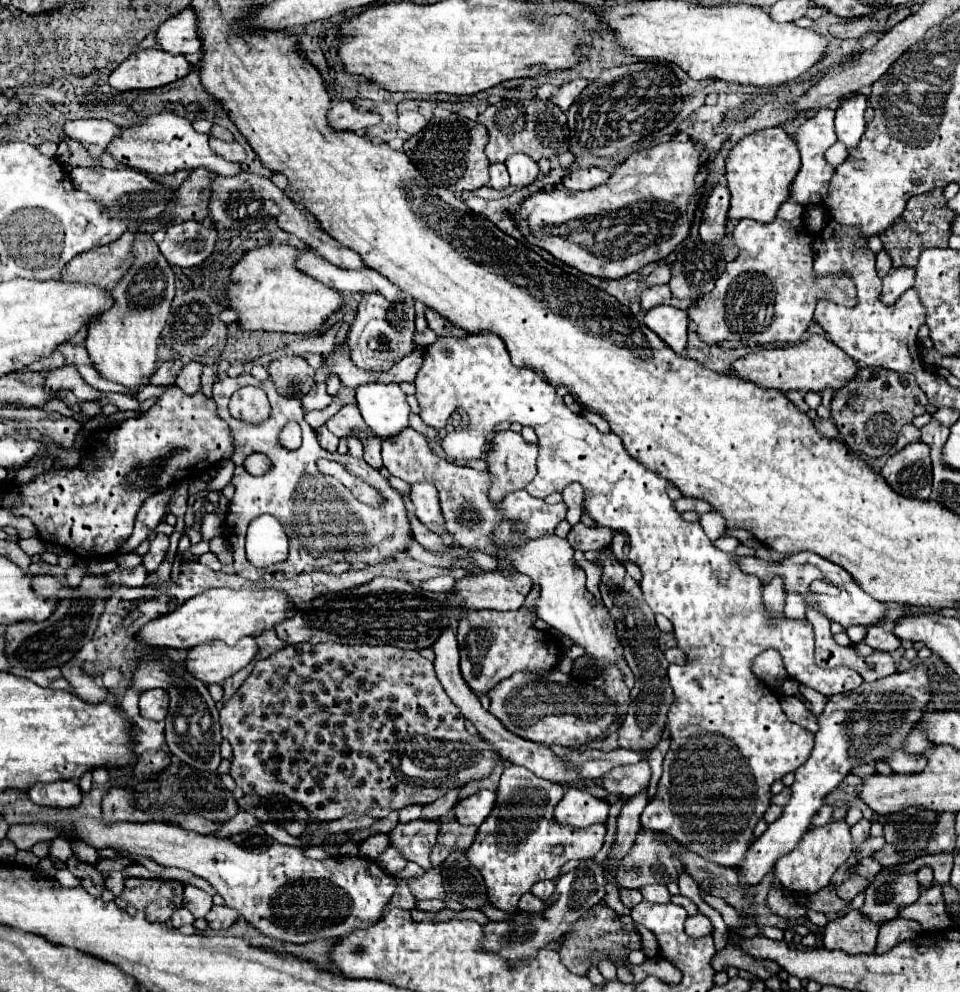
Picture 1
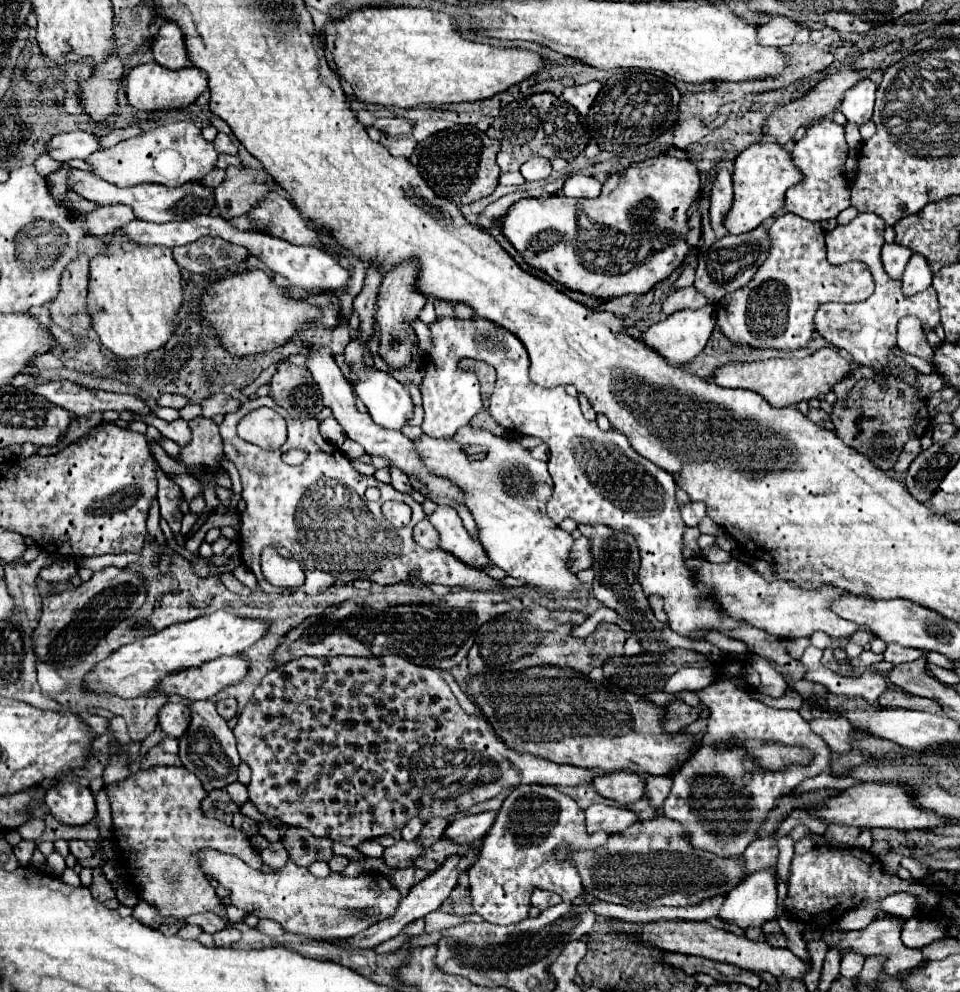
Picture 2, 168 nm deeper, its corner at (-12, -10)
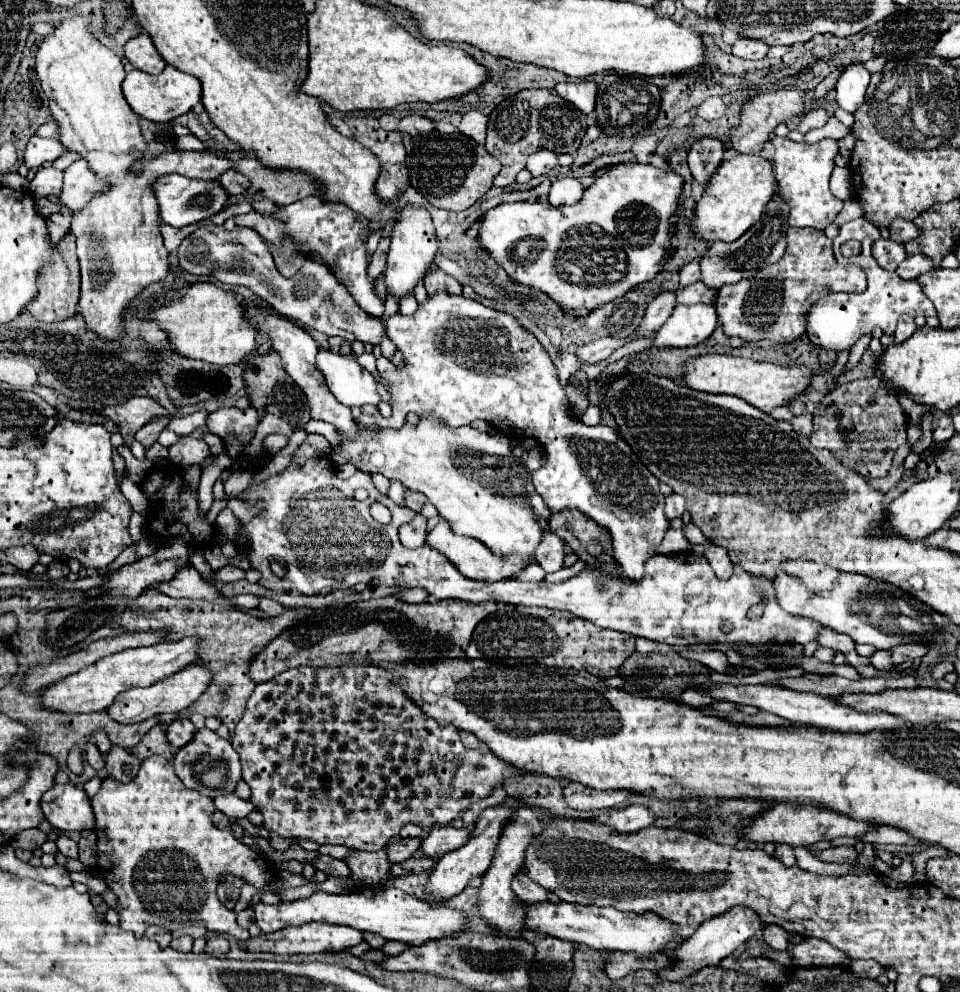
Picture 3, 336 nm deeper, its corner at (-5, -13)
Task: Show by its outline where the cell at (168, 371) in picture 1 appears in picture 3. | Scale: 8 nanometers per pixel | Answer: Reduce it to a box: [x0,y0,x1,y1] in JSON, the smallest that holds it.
[136,419,170,449]

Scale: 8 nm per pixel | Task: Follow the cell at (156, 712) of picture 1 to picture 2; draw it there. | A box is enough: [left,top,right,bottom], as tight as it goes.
[159,702,191,738]

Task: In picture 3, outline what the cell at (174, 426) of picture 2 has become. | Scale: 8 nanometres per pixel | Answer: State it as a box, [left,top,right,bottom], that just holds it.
[170,437,212,467]

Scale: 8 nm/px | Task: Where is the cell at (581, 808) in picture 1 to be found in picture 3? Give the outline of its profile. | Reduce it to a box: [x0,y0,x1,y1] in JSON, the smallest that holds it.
[594,805,656,833]

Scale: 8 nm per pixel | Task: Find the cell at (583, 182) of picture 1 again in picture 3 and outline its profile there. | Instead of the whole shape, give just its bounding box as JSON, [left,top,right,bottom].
[548,177,584,207]

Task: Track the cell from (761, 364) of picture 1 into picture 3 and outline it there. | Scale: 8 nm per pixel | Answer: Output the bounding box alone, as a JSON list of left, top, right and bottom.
[684,355,812,413]

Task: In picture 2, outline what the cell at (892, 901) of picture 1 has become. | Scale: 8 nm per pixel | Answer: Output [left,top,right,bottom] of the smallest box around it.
[823,914,923,972]

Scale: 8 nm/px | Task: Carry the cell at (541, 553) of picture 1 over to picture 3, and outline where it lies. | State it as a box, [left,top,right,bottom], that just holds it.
[330,415,546,563]

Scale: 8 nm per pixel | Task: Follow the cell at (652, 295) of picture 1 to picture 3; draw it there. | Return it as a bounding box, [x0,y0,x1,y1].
[678,281,718,305]

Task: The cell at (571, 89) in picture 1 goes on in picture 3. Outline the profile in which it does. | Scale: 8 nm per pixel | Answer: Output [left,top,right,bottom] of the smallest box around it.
[554,81,598,115]

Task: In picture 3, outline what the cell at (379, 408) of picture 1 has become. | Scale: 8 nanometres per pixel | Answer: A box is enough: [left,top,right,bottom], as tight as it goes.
[316,349,380,407]

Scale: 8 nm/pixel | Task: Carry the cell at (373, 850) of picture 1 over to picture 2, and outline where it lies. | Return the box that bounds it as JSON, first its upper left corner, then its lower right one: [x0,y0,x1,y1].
[357,842,385,858]

